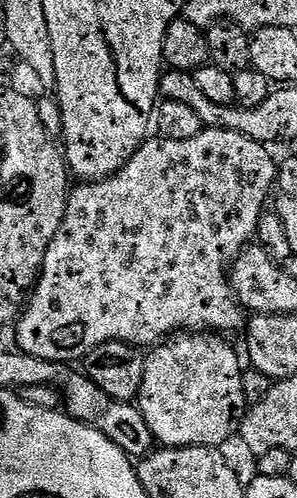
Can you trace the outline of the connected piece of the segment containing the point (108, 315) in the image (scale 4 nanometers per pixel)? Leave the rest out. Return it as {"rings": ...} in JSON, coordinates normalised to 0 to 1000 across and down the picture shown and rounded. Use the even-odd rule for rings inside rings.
{"rings":[[[684,257],[680,267],[660,271],[660,279],[603,283],[519,271],[451,305],[444,319],[431,319],[424,333],[380,355],[253,369],[222,400],[215,448],[202,448],[202,464],[189,464],[162,496],[141,544],[128,552],[128,568],[94,598],[88,618],[74,622],[74,635],[54,647],[57,699],[135,721],[253,729],[249,725],[273,727],[327,693],[367,685],[418,685],[455,697],[481,697],[478,693],[515,697],[613,663],[717,665],[734,673],[778,673],[774,669],[795,667],[798,661],[805,667],[822,653],[822,622],[801,594],[788,590],[788,578],[774,574],[768,542],[785,532],[791,516],[859,482],[869,442],[912,402],[909,378],[936,355],[936,339],[896,299],[906,297],[886,285],[835,279],[778,259]]]}

